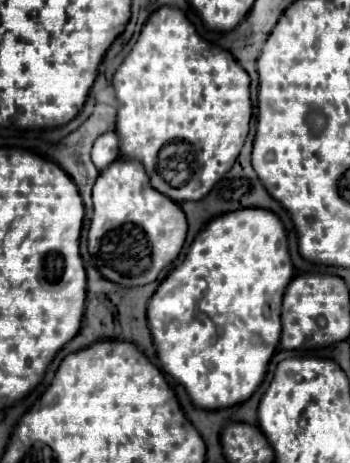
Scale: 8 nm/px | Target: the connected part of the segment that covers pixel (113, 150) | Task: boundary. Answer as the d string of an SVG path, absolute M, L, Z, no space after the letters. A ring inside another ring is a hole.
M107 131L103 133L95 145L93 145L93 151L91 151L91 159L95 163L95 167L99 171L103 171L109 163L113 163L115 159L119 157L119 139L117 139L117 133L115 131Z

